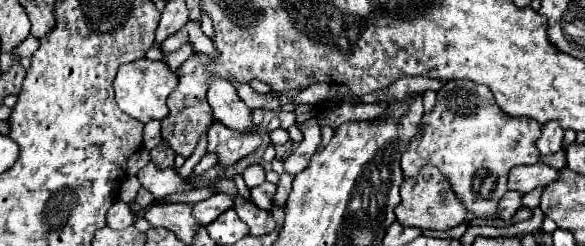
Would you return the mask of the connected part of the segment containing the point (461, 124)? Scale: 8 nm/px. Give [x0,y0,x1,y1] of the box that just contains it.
[402,80,540,220]

